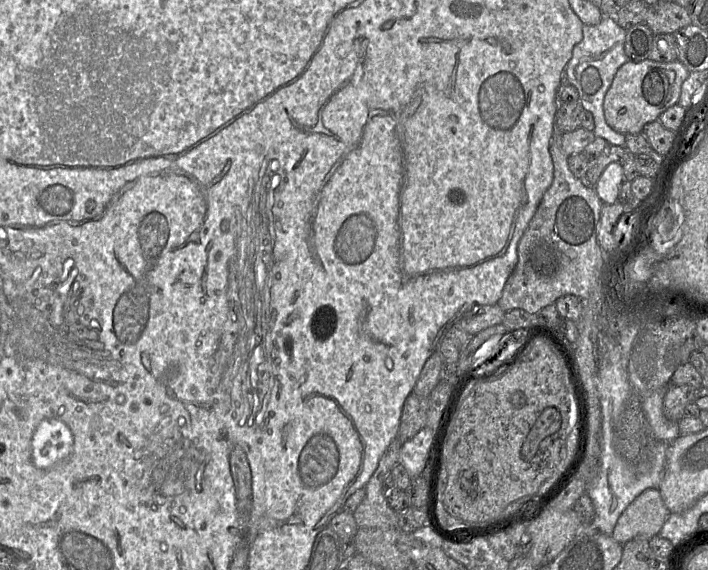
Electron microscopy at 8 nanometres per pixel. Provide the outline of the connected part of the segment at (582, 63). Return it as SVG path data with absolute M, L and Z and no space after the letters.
M603 16L598 25L583 24L582 40L574 46L572 56L564 70L564 81L577 89L578 101L584 110L593 115L594 135L616 146L625 146L625 135L616 132L606 123L603 100L615 73L629 61L624 53L625 32L626 30L616 23L613 16Z

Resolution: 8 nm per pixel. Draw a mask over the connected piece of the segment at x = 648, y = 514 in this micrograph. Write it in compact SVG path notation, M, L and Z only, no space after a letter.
M646 489L622 512L611 536L622 545L632 539L651 539L659 534L669 515L659 489Z

